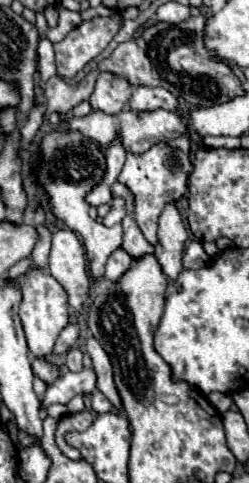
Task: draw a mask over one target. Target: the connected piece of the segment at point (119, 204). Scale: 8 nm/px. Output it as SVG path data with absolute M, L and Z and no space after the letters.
M113 196L111 210L103 218L103 224L105 226L113 226L113 224L119 224L123 218L125 218L125 200L121 200L119 196Z

